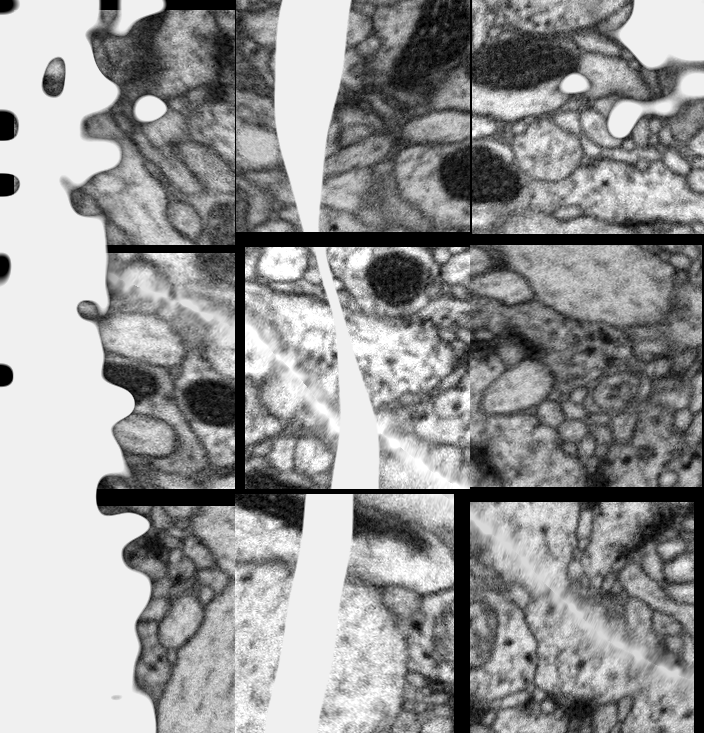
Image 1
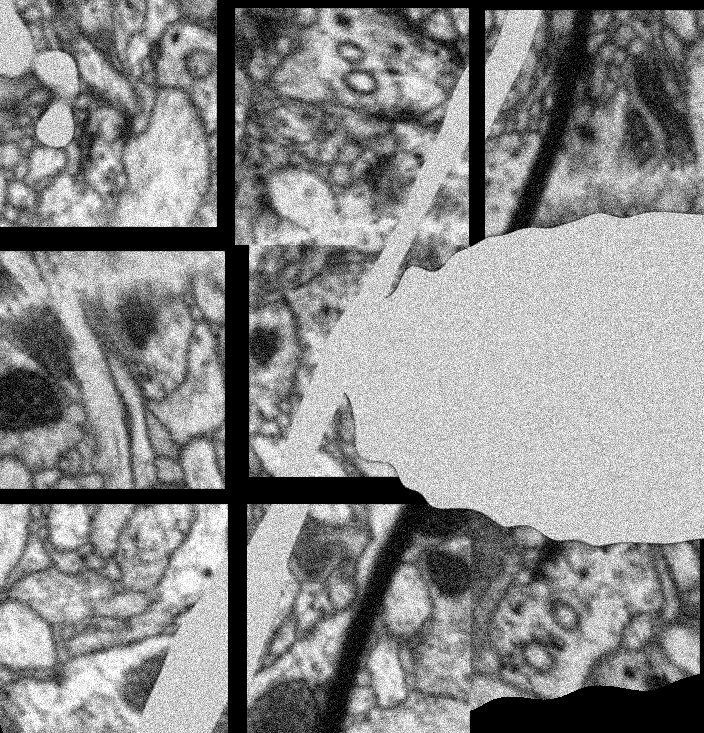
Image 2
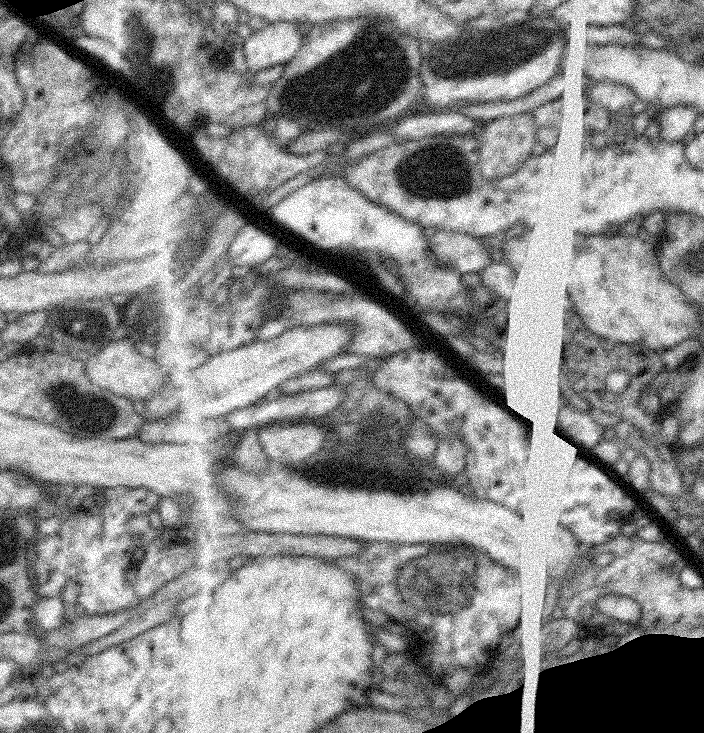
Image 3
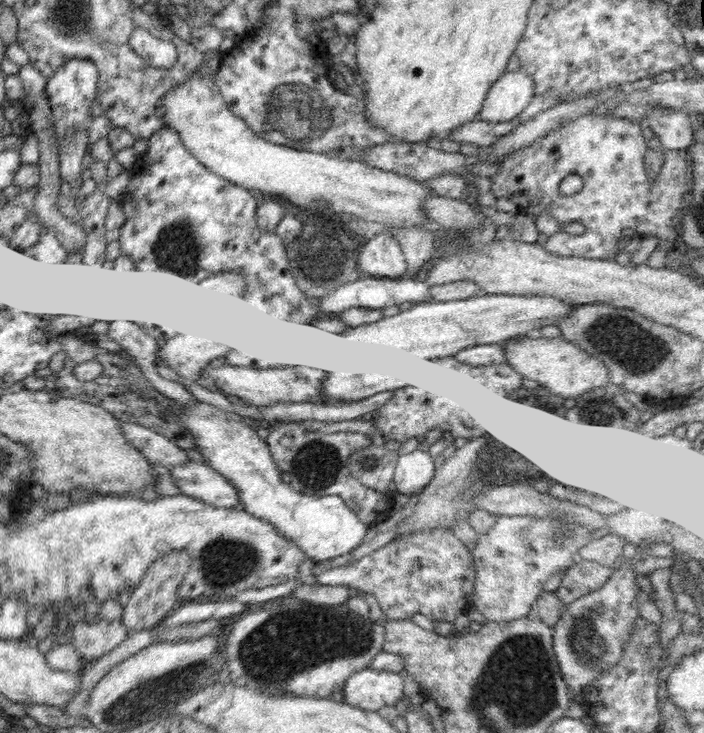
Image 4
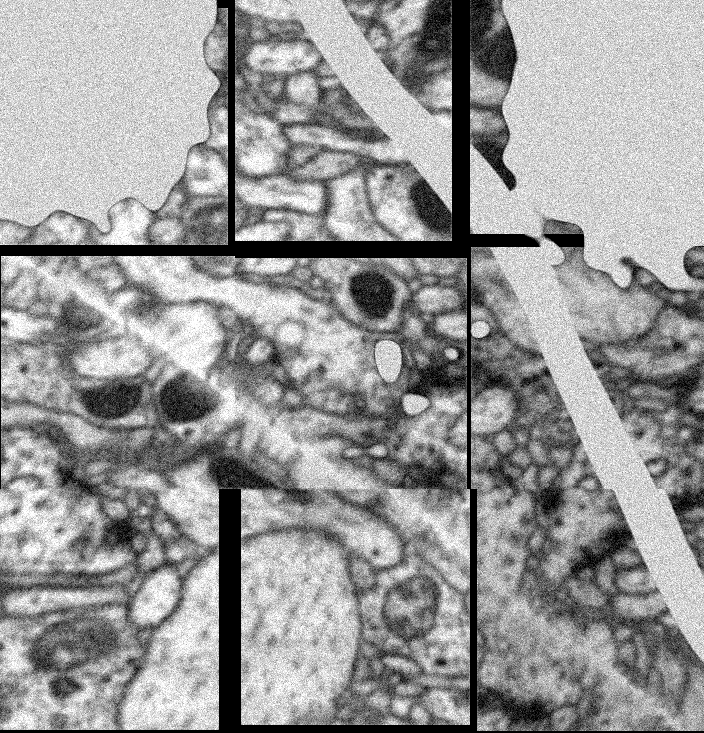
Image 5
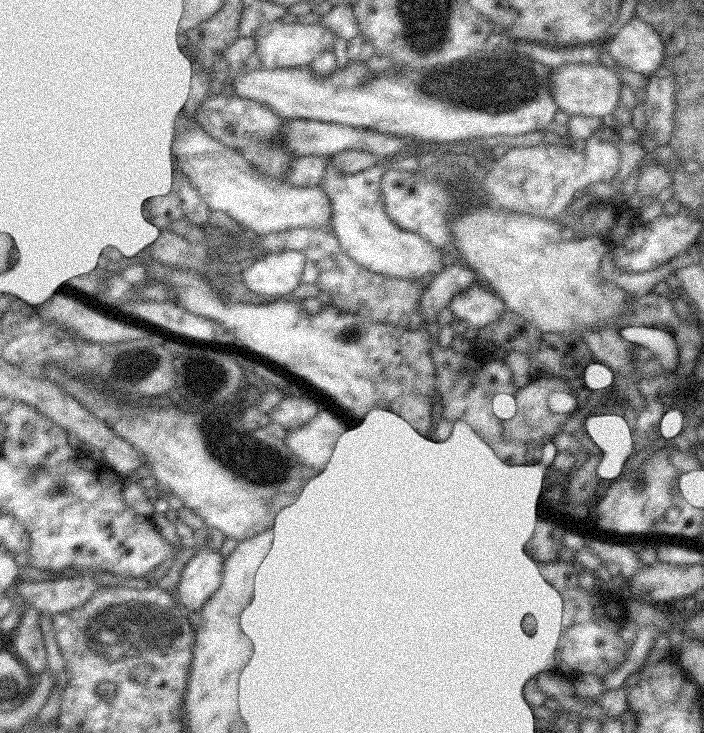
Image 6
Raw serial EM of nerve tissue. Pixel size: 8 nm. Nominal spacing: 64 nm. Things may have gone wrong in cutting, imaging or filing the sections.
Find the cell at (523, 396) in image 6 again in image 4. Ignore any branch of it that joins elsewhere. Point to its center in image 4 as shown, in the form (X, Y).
(187, 352)

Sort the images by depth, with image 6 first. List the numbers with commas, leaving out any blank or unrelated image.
6, 2, 5, 1, 3, 4

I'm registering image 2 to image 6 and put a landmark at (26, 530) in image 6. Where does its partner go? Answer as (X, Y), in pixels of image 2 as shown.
(629, 620)

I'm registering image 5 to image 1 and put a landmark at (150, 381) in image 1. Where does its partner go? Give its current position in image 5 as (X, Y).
(130, 393)

